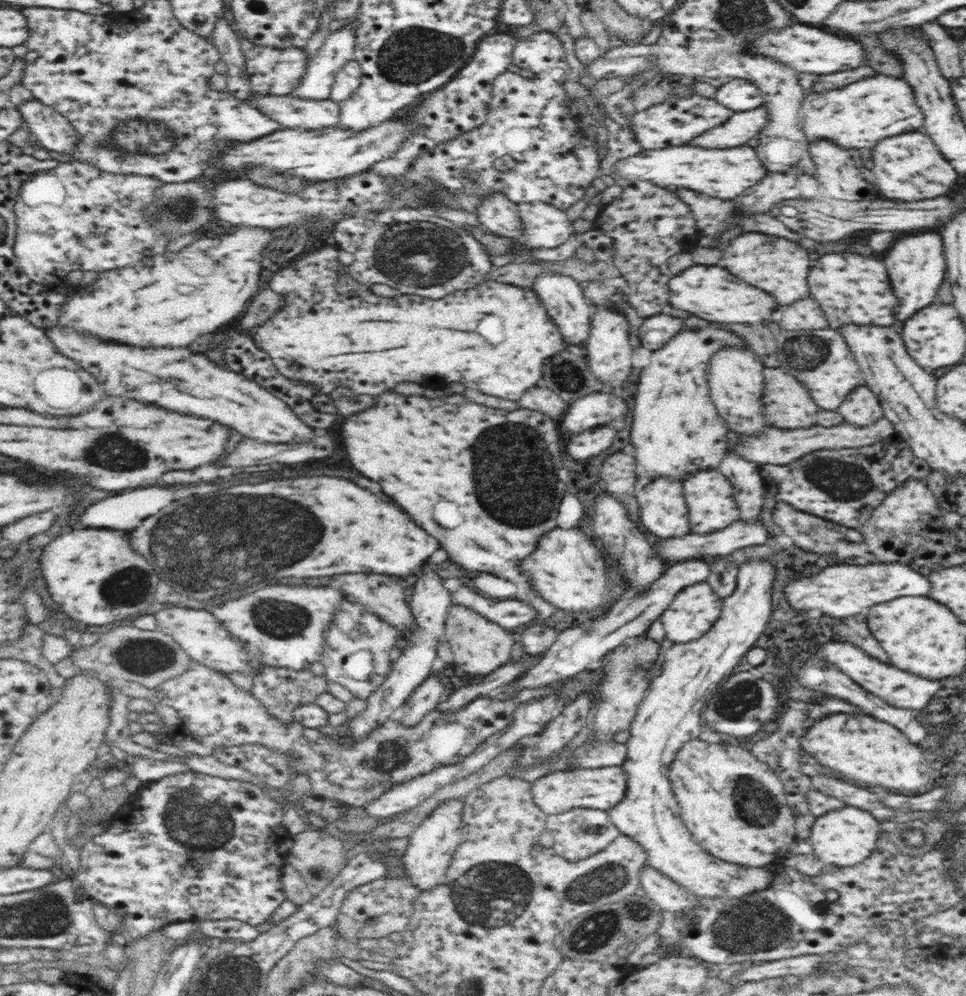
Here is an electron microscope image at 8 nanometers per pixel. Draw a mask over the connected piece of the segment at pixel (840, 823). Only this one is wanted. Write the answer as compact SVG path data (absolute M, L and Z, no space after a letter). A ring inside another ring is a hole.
M840 808L830 814L822 814L816 817L811 828L811 835L808 842L813 848L814 854L824 865L834 865L837 867L856 866L864 859L868 858L878 845L878 836L881 831L879 820L864 812L861 808Z

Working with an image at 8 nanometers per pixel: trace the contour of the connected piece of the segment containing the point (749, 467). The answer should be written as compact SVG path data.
M728 452L718 470L724 472L734 486L734 498L740 502L740 518L744 522L754 522L752 518L760 518L760 510L764 506L764 482L758 474L758 468L748 460L744 462L744 458Z

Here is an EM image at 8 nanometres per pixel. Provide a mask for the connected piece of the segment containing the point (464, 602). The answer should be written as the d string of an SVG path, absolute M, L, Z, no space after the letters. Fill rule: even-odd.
M460 586L456 592L452 592L452 602L458 606L466 606L472 608L474 612L478 612L484 619L488 618L490 622L500 624L502 628L510 630L510 628L518 628L522 624L528 624L530 620L536 618L536 610L526 606L524 602L518 600L490 600L484 598L480 594L476 594L474 590Z

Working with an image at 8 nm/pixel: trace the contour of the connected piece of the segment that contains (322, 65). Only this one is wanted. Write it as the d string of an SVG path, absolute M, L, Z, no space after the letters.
M350 22L336 32L330 32L321 48L307 60L300 86L290 95L308 100L328 99L336 74L354 58L354 34L354 23Z

